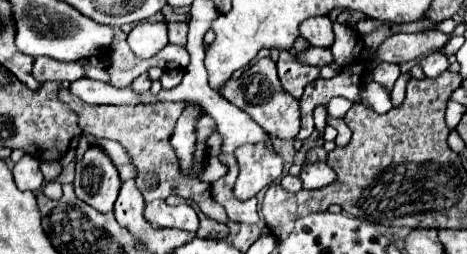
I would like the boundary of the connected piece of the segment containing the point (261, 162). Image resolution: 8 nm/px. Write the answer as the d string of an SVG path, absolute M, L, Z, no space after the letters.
M246 144L234 152L238 160L238 180L234 184L234 196L248 200L262 188L280 180L282 158L276 152L268 152L262 144Z

